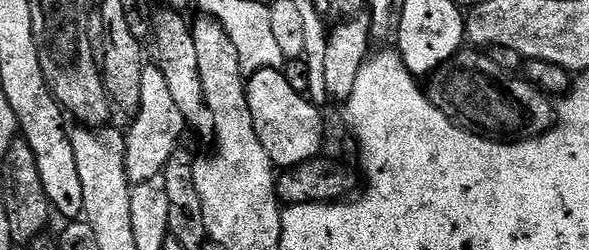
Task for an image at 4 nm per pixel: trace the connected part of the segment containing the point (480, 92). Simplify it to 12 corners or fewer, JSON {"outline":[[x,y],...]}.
{"outline":[[477,49],[428,76],[435,109],[466,131],[535,139],[550,96]]}

